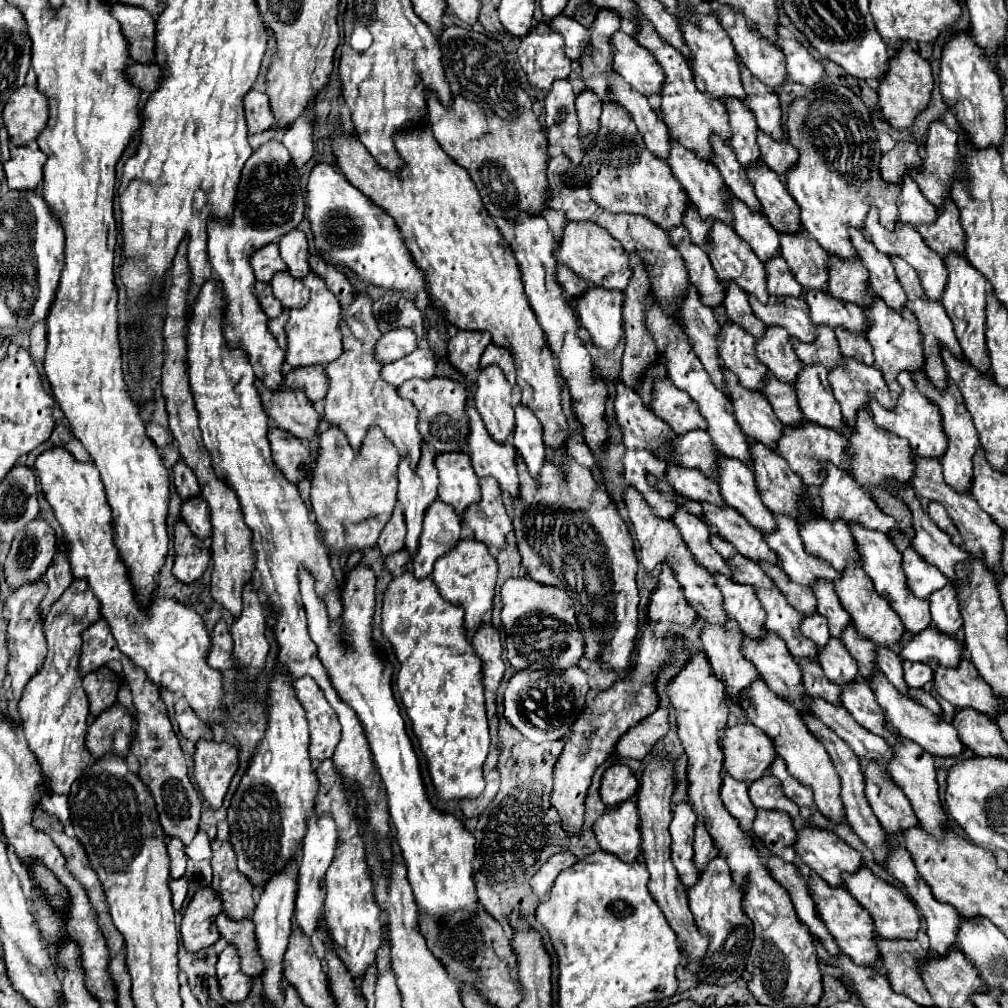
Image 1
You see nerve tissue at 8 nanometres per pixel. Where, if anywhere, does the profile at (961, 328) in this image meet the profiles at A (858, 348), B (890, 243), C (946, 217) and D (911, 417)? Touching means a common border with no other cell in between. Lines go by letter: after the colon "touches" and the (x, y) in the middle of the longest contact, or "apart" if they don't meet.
A: apart
B: touches (945, 279)
C: touches (954, 253)
D: apart

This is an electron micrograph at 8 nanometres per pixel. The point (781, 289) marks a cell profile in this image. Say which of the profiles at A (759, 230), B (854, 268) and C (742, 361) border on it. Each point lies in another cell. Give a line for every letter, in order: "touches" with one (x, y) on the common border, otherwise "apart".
A: touches (771, 257)
B: apart
C: apart

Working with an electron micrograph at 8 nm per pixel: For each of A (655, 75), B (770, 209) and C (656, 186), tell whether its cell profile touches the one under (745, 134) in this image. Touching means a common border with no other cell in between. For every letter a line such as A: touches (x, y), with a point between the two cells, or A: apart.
A: apart
B: touches (754, 166)
C: apart

